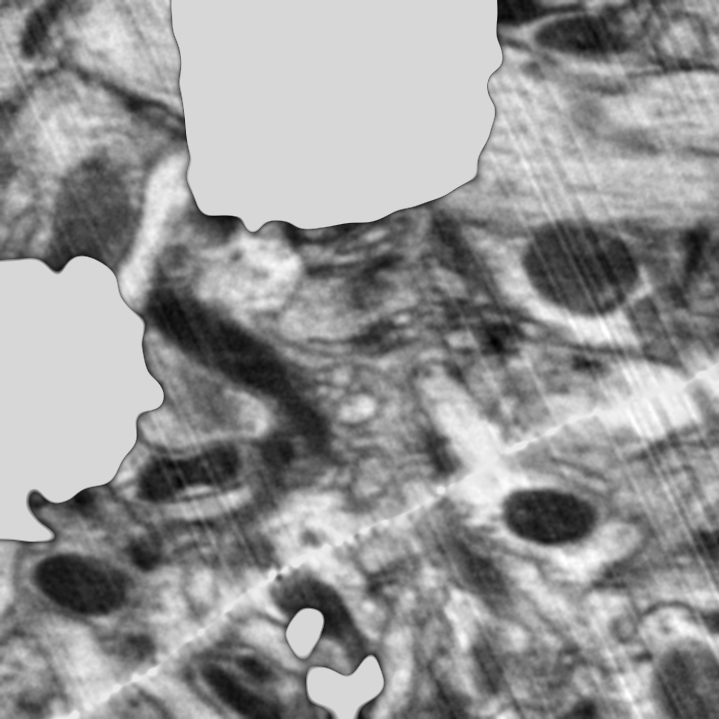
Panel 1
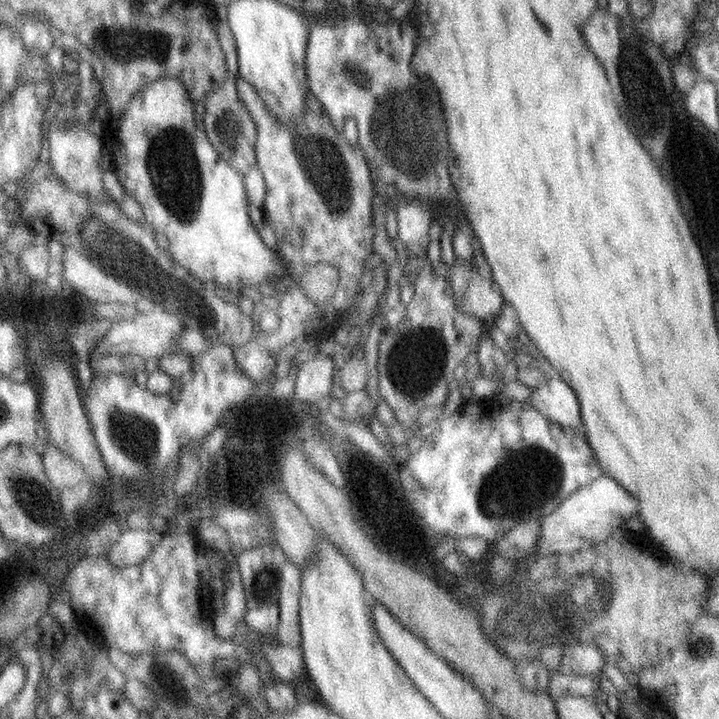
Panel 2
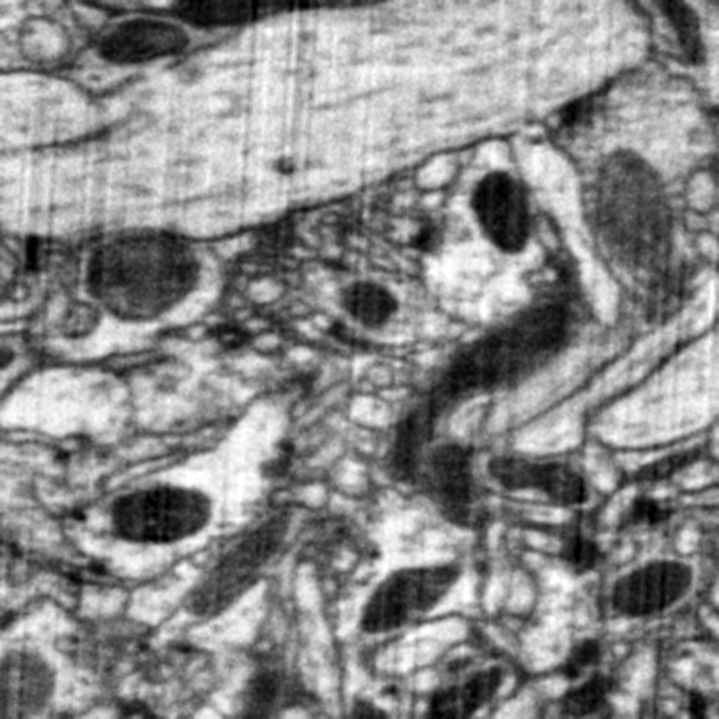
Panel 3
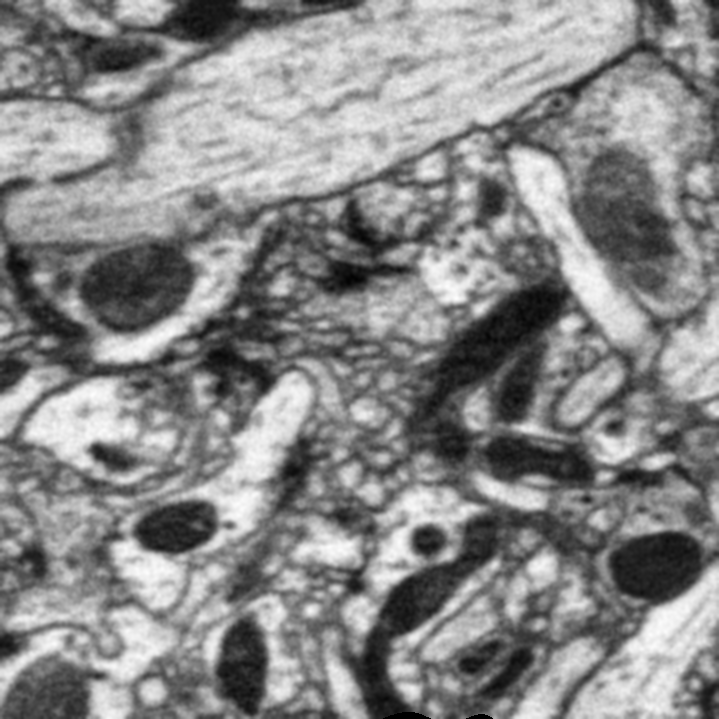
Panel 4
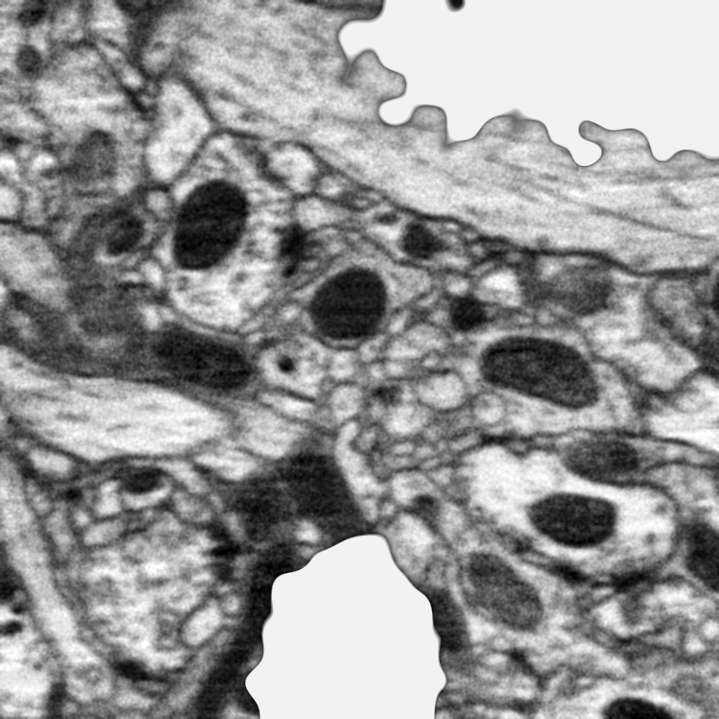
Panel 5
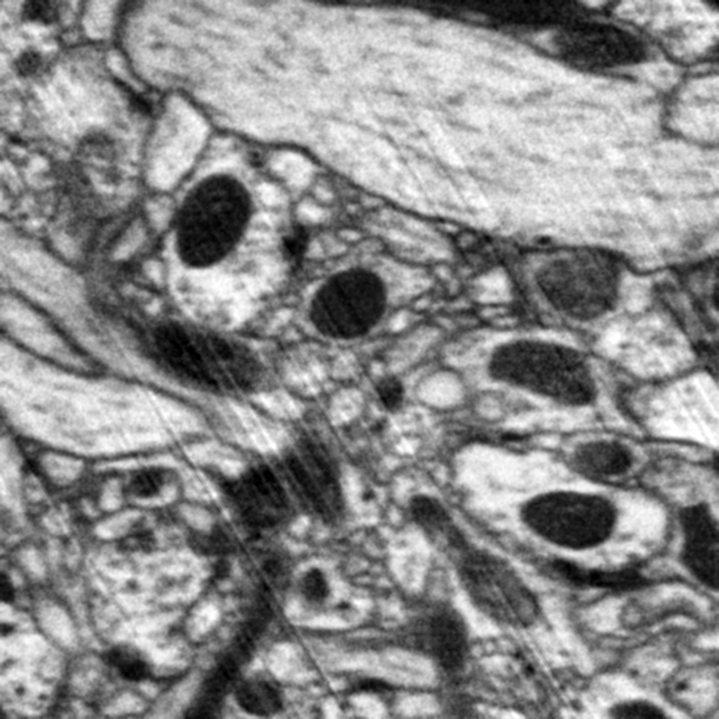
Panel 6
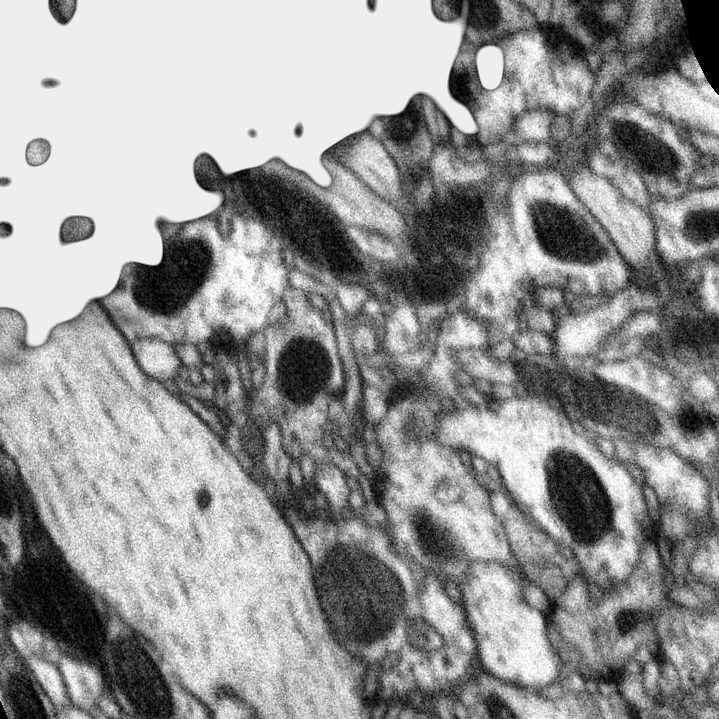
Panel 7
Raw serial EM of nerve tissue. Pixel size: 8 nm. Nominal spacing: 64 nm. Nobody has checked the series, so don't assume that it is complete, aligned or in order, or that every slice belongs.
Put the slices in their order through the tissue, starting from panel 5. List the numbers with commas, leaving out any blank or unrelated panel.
5, 6, 2, 7, 3, 1, 4

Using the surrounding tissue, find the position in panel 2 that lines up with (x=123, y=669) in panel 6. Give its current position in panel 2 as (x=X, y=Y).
(x=84, y=634)

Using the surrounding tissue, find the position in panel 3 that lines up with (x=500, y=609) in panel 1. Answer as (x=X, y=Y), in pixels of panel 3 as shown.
(x=212, y=606)

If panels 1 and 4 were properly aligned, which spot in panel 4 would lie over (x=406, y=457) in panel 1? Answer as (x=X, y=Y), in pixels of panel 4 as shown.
(x=326, y=463)

